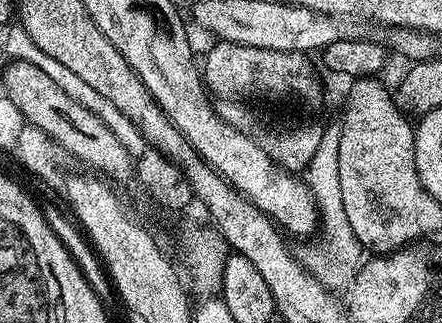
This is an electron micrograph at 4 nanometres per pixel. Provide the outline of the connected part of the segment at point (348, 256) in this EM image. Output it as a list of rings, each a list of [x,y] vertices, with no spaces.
[[[336,118],[324,127],[322,141],[314,158],[304,171],[304,182],[312,195],[316,198],[317,210],[320,212],[320,242],[316,248],[312,248],[301,254],[300,260],[307,271],[318,279],[325,287],[333,292],[347,289],[362,262],[364,249],[357,237],[353,234],[353,228],[346,217],[346,210],[342,203],[342,190],[339,187],[339,141],[342,138],[342,120]]]

